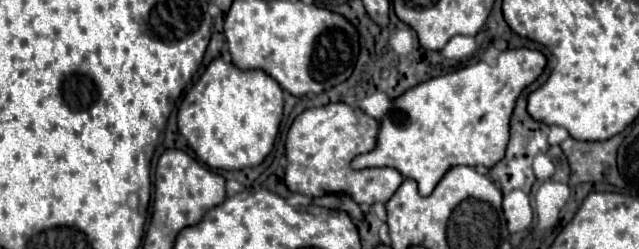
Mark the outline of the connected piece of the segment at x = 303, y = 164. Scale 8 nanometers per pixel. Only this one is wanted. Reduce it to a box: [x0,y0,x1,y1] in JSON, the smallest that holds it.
[286,102,404,206]

